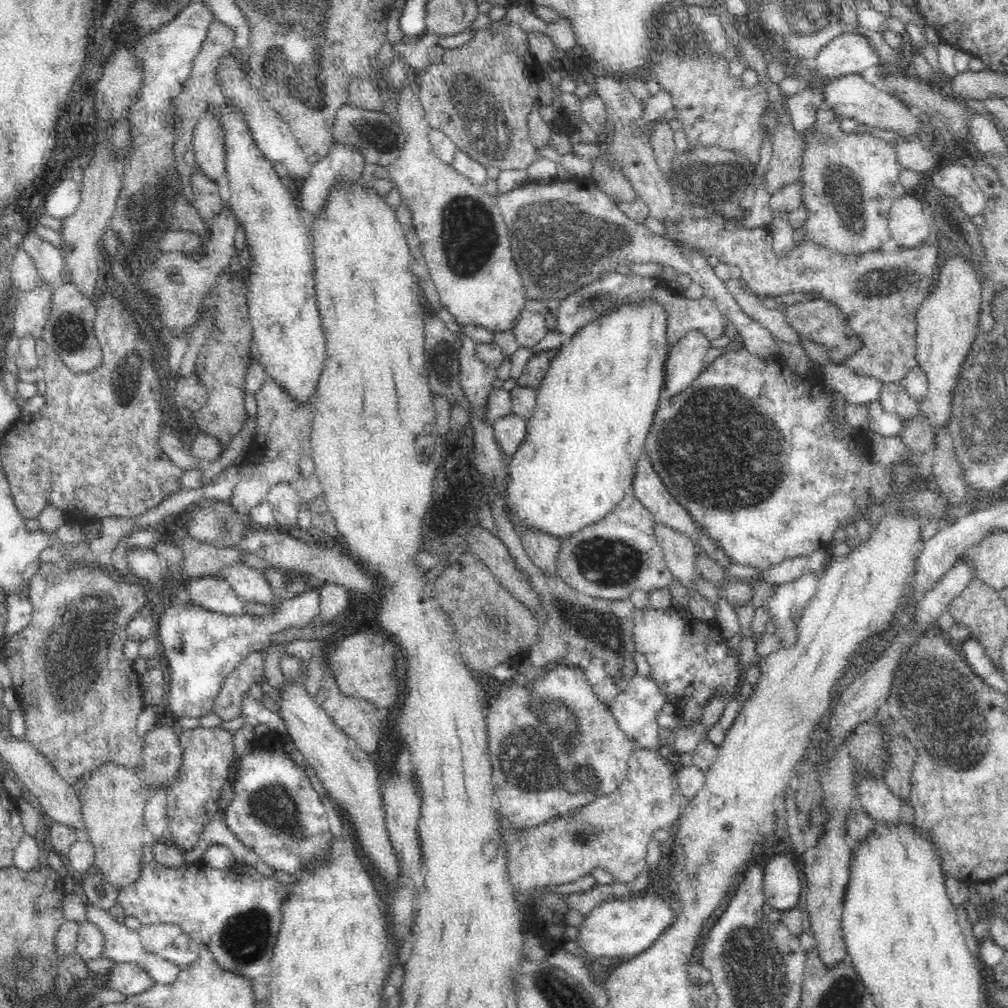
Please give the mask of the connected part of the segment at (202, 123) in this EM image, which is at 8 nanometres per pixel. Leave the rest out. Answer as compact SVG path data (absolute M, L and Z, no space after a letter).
M207 109L202 118L193 130L194 162L202 175L218 181L225 172L225 132L214 109Z

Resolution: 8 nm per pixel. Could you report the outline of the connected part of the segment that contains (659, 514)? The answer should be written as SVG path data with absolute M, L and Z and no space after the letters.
M642 451L640 458L638 459L635 473L633 476L633 488L634 496L654 515L654 518L660 524L684 533L692 537L692 539L698 541L700 546L706 554L714 559L722 568L726 568L728 563L731 563L729 558L724 554L724 551L718 546L713 538L710 538L705 532L705 528L700 528L699 524L690 516L690 513L671 496L668 489L665 487L663 480L657 475L657 472L653 469L653 464L649 459L649 456Z

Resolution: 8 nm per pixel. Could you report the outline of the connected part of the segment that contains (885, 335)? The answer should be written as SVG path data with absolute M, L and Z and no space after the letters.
M688 215L678 223L662 223L668 238L687 242L702 248L706 255L716 256L726 264L734 264L741 269L740 280L744 287L766 301L775 296L790 293L814 293L815 299L822 299L837 306L847 320L847 325L858 335L862 346L839 364L846 365L860 376L873 376L883 383L900 383L909 370L917 364L917 318L916 313L922 301L930 295L934 278L938 273L938 245L922 242L912 248L900 247L894 252L880 249L858 255L842 255L826 249L824 245L812 241L800 241L792 247L790 254L778 257L774 253L773 235L768 227L725 228L723 219L697 219Z

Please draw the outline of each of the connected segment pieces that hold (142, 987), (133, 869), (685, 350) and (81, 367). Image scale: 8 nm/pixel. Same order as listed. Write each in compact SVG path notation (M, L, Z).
M124 962L124 964L114 964L107 971L109 973L109 984L107 988L118 990L124 996L132 996L144 992L155 982L150 975L137 964Z
M114 762L102 764L86 779L87 786L82 795L82 814L85 828L94 847L94 869L118 887L118 890L134 884L141 869L144 850L144 806L146 788L140 783L136 769L128 769Z
M699 330L688 332L671 346L665 362L662 394L672 399L682 390L690 388L705 368L704 356L710 346L710 340Z
M62 284L53 290L51 310L42 330L42 340L52 347L74 374L91 372L102 362L102 347L94 334L96 309L94 302L85 298L74 284Z

